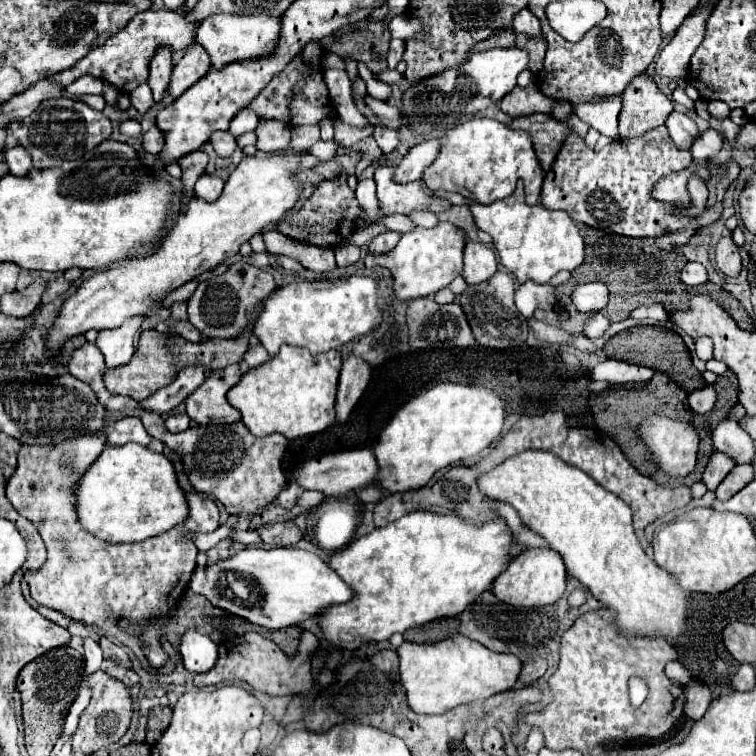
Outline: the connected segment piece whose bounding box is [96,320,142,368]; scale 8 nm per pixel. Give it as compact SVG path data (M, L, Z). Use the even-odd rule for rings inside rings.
M130 320L124 324L124 328L112 330L112 332L98 332L96 346L102 352L108 368L118 368L130 362L134 354L134 334L140 328L142 320Z

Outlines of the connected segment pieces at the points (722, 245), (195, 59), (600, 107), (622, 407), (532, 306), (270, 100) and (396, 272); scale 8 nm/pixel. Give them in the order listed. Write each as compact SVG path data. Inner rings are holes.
M730 236L722 238L716 244L716 264L718 264L718 268L728 278L736 278L740 274L740 254L738 254L738 246L734 244L734 240Z
M194 44L184 54L184 58L174 66L168 92L174 98L180 98L192 84L196 84L200 78L204 78L210 68L212 68L212 62L210 62L208 52L200 44Z
M622 98L604 100L602 104L576 104L574 112L582 122L588 122L602 136L612 140L618 138L618 114L622 108Z
M656 372L654 378L646 386L642 386L642 388L624 388L624 386L618 386L617 388L617 386L611 386L608 390L604 390L604 392L596 394L594 398L590 398L592 412L596 412L596 426L604 434L608 434L622 448L622 452L626 454L626 458L632 462L634 468L638 468L644 476L654 478L658 484L662 484L662 486L676 486L676 484L682 484L682 482L686 482L686 484L698 482L698 480L702 480L702 472L704 472L704 468L708 464L708 458L714 452L714 446L712 444L700 444L698 464L696 464L696 472L694 474L690 474L688 478L670 478L668 474L664 474L656 466L654 460L650 460L650 452L644 452L646 450L644 448L644 442L640 442L640 438L638 438L638 426L644 420L644 416L648 416L648 414L662 414L662 416L666 416L668 414L672 418L678 418L678 412L676 410L670 410L670 408L678 408L676 404L670 402L668 404L668 410L666 410L666 402L664 402L666 400L664 398L666 392L668 394L676 394L678 392L678 386L664 372Z
M526 282L522 284L518 290L516 290L516 296L514 296L514 302L516 302L516 308L522 316L530 318L534 314L536 308L542 308L542 310L552 310L554 308L554 302L556 302L556 292L550 284L532 284L532 282Z
M302 52L278 74L274 76L266 88L260 90L256 100L248 106L260 120L280 120L288 126L300 126L300 124L318 124L324 118L332 118L332 124L340 124L336 120L336 110L328 96L328 86L324 82L324 70L318 66L308 66L302 62Z
M440 222L436 228L416 228L414 232L402 234L398 246L376 258L366 256L366 266L384 266L392 274L392 290L398 300L416 300L436 294L446 288L462 272L462 250L464 250L464 230L450 222Z

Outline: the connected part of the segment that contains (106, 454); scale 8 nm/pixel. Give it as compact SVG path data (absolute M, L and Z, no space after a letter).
M134 442L124 446L106 446L104 452L98 456L96 464L92 464L92 468L88 468L88 472L82 476L76 488L76 498L76 510L84 530L106 542L142 542L146 538L164 534L168 528L188 518L186 494L178 484L172 462L164 454L158 454Z

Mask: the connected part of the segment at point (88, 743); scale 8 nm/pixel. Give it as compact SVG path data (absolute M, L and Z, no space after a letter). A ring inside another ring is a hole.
M94 672L88 682L92 690L92 700L80 716L80 724L74 734L74 752L94 754L116 744L126 734L132 720L132 696L122 682L110 678L104 672Z

